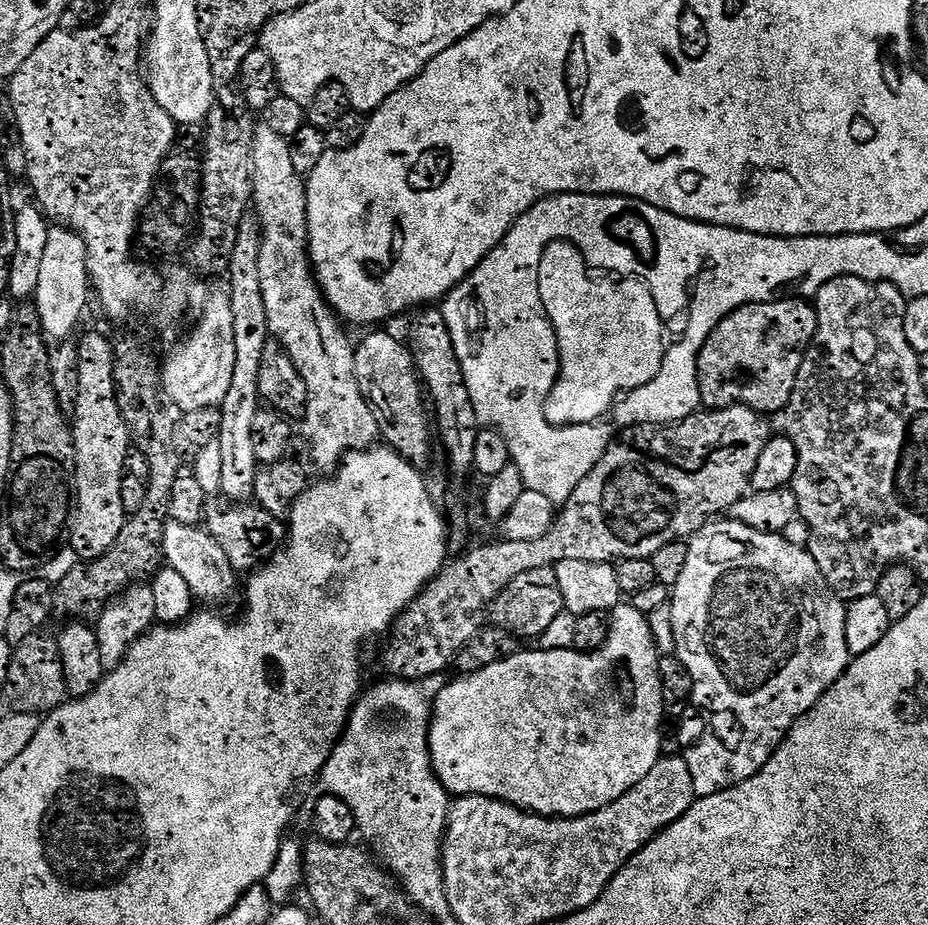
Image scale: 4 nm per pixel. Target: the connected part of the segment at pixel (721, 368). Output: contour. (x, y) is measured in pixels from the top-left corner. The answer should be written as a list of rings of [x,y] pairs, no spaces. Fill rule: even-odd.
[[[804,298],[787,299],[774,300],[770,304],[748,304],[737,312],[729,312],[723,317],[724,321],[707,334],[700,355],[696,357],[695,371],[698,390],[701,391],[700,402],[705,409],[719,410],[741,404],[761,414],[780,414],[783,411],[816,333],[815,307]]]

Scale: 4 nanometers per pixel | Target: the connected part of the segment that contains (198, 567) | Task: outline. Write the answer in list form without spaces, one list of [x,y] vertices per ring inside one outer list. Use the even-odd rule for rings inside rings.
[[[171,522],[165,524],[162,556],[167,567],[182,574],[183,581],[187,583],[193,597],[204,603],[201,605],[216,606],[212,604],[220,604],[223,600],[231,598],[232,591],[236,588],[238,573],[231,568],[222,546],[203,527],[190,527]]]

